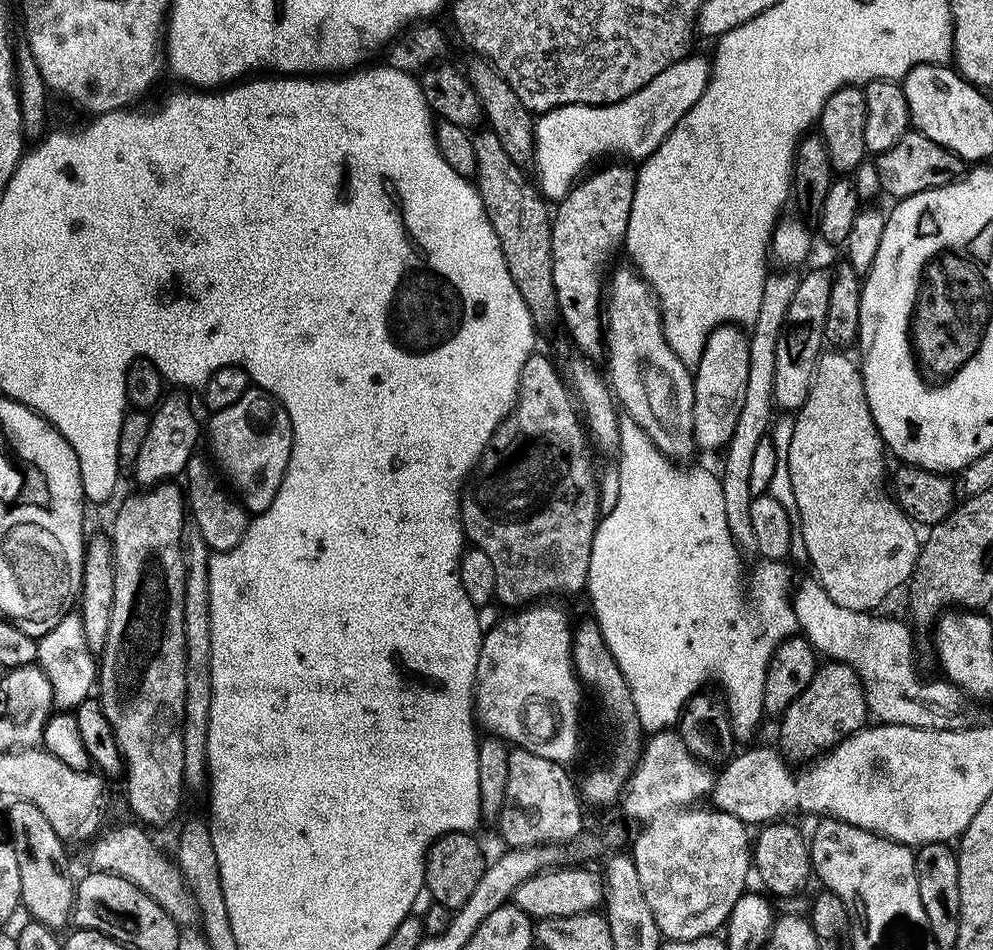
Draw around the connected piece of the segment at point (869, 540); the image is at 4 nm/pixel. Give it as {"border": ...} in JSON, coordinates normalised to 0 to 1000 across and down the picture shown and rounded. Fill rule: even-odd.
{"border":[[[834,368],[827,374],[822,383],[822,399],[818,401],[818,409],[812,419],[812,423],[801,435],[800,461],[796,461],[796,474],[794,475],[794,489],[796,491],[796,512],[800,512],[800,525],[804,527],[804,545],[808,554],[808,566],[812,571],[812,583],[814,594],[819,598],[821,609],[826,612],[832,625],[840,629],[844,638],[852,638],[861,644],[878,644],[901,619],[909,620],[918,608],[918,602],[922,599],[922,588],[926,582],[927,565],[922,565],[923,553],[907,537],[892,517],[892,497],[890,501],[890,480],[892,473],[886,455],[882,452],[880,440],[876,436],[876,427],[870,418],[870,399],[866,397],[866,384],[861,378],[854,376],[850,368]]]}

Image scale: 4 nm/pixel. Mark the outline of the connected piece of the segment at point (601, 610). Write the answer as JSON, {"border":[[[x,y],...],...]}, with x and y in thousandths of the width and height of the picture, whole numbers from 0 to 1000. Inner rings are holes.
{"border":[[[631,436],[625,437],[624,440],[624,452],[622,453],[622,461],[624,462],[624,471],[622,473],[622,481],[624,485],[618,488],[622,503],[622,524],[617,526],[614,534],[603,544],[600,553],[600,561],[596,567],[596,578],[594,579],[594,600],[592,601],[592,613],[590,616],[590,627],[596,631],[596,644],[595,647],[598,649],[600,657],[606,663],[606,672],[610,672],[610,680],[614,680],[614,688],[618,691],[618,696],[622,697],[622,705],[626,705],[626,714],[630,714],[630,722],[634,722],[634,731],[636,732],[636,738],[640,744],[640,758],[644,759],[646,767],[650,772],[656,773],[659,771],[667,771],[676,767],[678,763],[684,759],[689,745],[692,744],[693,738],[701,732],[702,728],[706,727],[710,722],[718,716],[719,719],[725,720],[724,727],[727,729],[732,743],[733,753],[737,760],[740,774],[753,775],[761,765],[765,762],[765,757],[770,757],[771,751],[769,747],[769,725],[773,723],[773,698],[775,693],[779,688],[779,684],[783,681],[789,674],[793,674],[795,669],[803,668],[804,658],[802,655],[802,647],[798,641],[798,629],[796,626],[796,615],[794,619],[794,598],[793,593],[783,589],[770,589],[764,591],[765,595],[757,602],[757,612],[753,615],[753,627],[749,624],[749,611],[745,607],[745,584],[747,584],[746,578],[743,576],[740,566],[735,562],[735,554],[731,554],[731,528],[727,524],[727,512],[725,511],[725,501],[722,498],[717,498],[713,493],[689,493],[693,491],[686,491],[684,487],[678,486],[674,481],[668,480],[663,474],[663,469],[659,469],[659,465],[654,461],[652,457],[647,453],[647,448],[642,448],[642,444],[638,444],[638,440],[634,440]]]}

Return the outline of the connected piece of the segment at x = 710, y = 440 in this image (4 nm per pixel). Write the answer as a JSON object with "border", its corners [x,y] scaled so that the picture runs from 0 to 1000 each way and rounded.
{"border":[[[744,344],[721,345],[709,365],[709,372],[699,385],[699,453],[701,472],[728,473],[739,457],[743,436],[751,415],[751,394],[753,393],[753,354]]]}

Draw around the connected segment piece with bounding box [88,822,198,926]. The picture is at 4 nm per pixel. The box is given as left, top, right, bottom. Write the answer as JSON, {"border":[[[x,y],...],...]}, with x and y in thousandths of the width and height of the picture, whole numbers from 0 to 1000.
{"border":[[[132,866],[121,867],[118,872],[106,871],[92,885],[93,894],[89,897],[92,913],[99,918],[113,918],[116,922],[127,924],[132,931],[139,933],[139,937],[155,945],[155,949],[159,949],[159,954],[163,954],[163,958],[167,958],[167,962],[171,962],[177,973],[196,974],[199,968],[197,946],[191,941],[176,904],[172,900],[165,901],[164,895],[144,876],[146,873],[140,866]]]}

